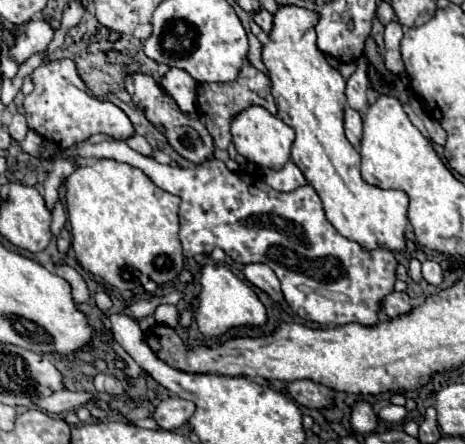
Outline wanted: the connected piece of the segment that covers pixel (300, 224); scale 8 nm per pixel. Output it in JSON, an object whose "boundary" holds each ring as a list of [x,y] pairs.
{"boundary":[[[94,134],[88,138],[88,142],[78,142],[70,146],[68,150],[58,148],[50,154],[48,162],[54,162],[58,158],[74,158],[92,162],[96,158],[112,158],[116,162],[126,162],[134,168],[140,168],[158,188],[174,194],[180,198],[180,242],[186,258],[192,258],[196,254],[212,252],[214,246],[222,248],[234,262],[240,264],[268,264],[280,284],[284,298],[288,306],[304,320],[318,322],[324,326],[346,326],[352,322],[358,322],[362,326],[376,326],[380,320],[380,302],[384,300],[384,294],[390,294],[394,290],[396,282],[396,258],[390,250],[362,250],[356,242],[346,240],[326,218],[324,206],[320,202],[320,196],[316,190],[308,184],[294,192],[282,194],[272,190],[260,176],[252,176],[246,172],[230,172],[222,160],[210,158],[204,164],[196,168],[180,168],[180,166],[164,166],[158,164],[152,156],[144,156],[136,150],[132,150],[124,140],[108,138],[106,134]]]}

